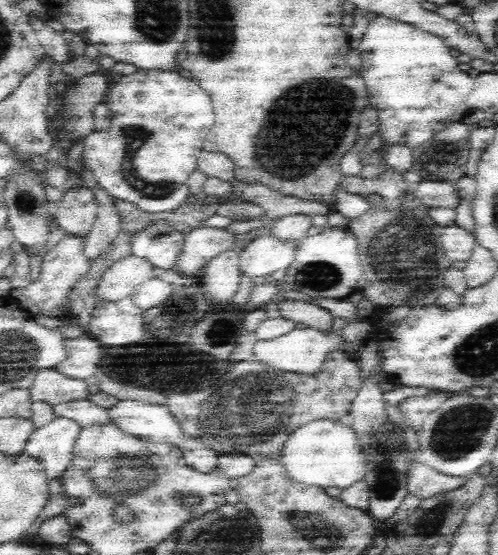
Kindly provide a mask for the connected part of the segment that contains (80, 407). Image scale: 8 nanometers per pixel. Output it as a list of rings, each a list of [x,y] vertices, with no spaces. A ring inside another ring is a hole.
[[[88,399],[59,403],[58,405],[53,405],[52,409],[55,417],[66,417],[74,420],[83,428],[111,422],[108,410],[90,403]]]

